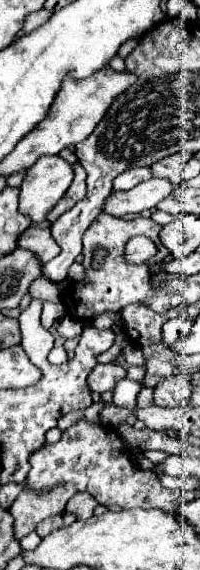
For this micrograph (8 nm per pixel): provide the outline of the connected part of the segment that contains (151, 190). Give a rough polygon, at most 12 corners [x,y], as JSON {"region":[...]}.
{"region":[[152,177],[126,193],[112,193],[104,211],[114,217],[154,209],[174,185]]}

